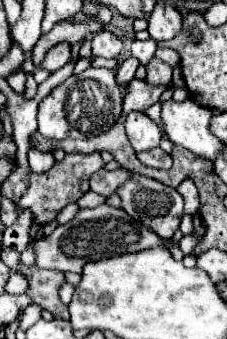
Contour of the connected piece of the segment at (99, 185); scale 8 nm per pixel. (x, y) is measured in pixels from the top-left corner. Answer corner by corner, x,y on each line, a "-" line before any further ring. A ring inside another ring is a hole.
102,169
102,171
98,171
98,173
92,175
92,179
90,179
90,189
92,189
94,193
102,195
102,197
108,197
108,195
112,195
122,183
126,183
128,175
130,175
130,173
126,173
124,169
116,169
116,171
106,171
106,169

